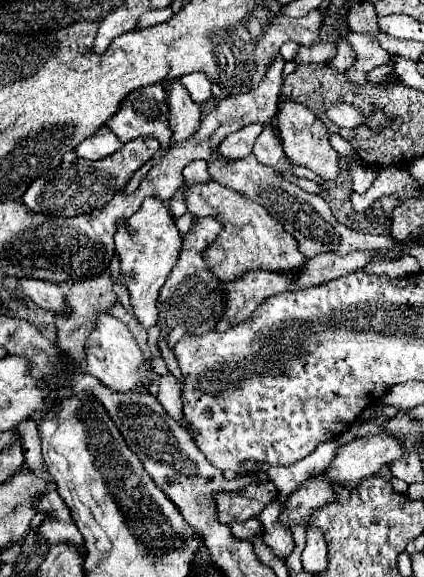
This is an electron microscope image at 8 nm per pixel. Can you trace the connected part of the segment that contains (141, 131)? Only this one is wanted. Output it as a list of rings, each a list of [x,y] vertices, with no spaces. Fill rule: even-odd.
[[[158,83],[156,85],[146,85],[146,87],[140,87],[132,93],[128,93],[122,99],[118,111],[106,121],[106,127],[122,143],[132,141],[136,137],[156,137],[160,141],[160,145],[166,149],[168,147],[168,135],[172,135],[172,133],[168,133],[168,123],[166,123],[168,115],[166,113],[168,113],[168,103],[166,103],[166,93],[164,93],[162,85],[158,85]]]

